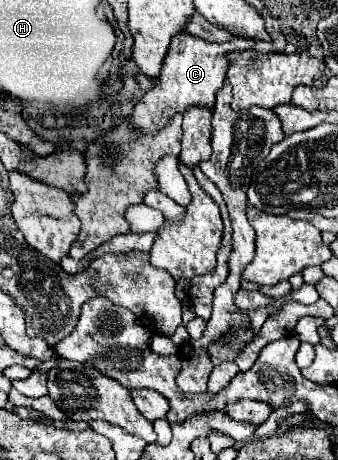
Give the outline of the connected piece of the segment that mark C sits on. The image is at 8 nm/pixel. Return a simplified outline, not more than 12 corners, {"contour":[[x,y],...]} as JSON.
{"contour":[[173,37],[129,129],[155,135],[187,107],[213,111],[225,55],[255,41]]}

